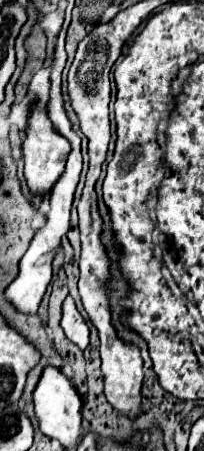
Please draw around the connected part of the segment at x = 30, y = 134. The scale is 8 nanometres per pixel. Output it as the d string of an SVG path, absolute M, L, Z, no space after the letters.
M34 105L30 109L24 135L26 135L24 143L22 143L22 151L24 151L24 175L26 175L30 191L34 195L44 197L52 189L52 185L58 181L60 173L64 171L64 161L66 161L66 157L70 153L70 143L66 141L66 137L62 137L56 131L52 121L48 119L46 109L40 109L38 105Z

